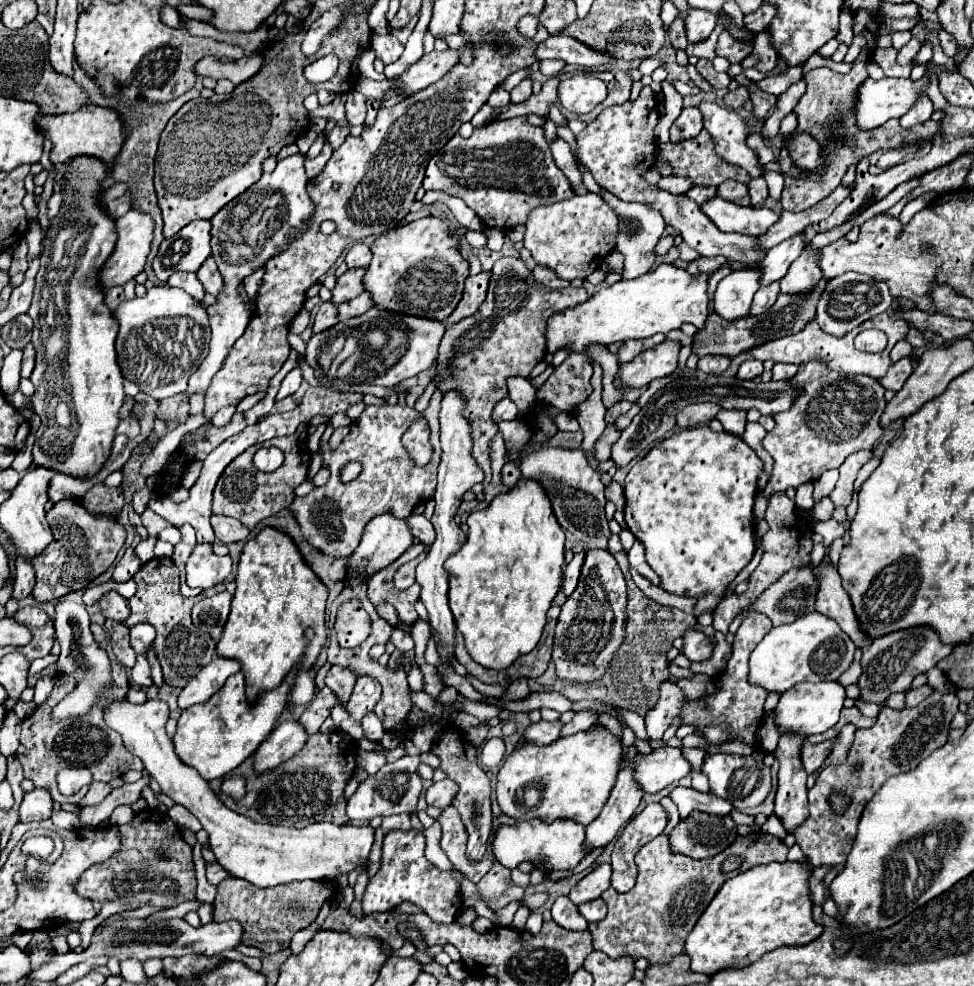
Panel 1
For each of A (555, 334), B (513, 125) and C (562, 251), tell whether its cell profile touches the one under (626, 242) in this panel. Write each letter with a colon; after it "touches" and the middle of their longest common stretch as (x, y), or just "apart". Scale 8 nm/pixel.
A: touches (636, 277)
B: apart
C: touches (615, 212)

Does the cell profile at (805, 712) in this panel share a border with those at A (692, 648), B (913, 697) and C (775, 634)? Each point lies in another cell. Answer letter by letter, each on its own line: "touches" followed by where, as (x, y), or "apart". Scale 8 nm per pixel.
A: apart
B: apart
C: touches (808, 681)

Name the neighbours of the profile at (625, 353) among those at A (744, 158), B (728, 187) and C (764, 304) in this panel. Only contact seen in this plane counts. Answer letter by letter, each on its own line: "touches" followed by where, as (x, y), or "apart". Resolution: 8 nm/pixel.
A: apart
B: apart
C: apart

